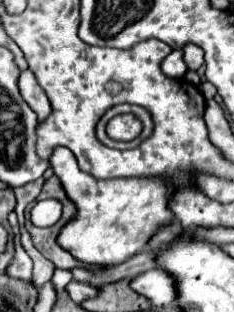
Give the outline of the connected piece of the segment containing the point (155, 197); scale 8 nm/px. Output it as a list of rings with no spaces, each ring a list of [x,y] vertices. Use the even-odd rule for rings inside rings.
[[[59,146],[51,152],[49,164],[55,176],[61,180],[69,200],[73,200],[77,214],[59,232],[57,242],[75,260],[87,266],[115,266],[137,252],[143,252],[149,238],[157,228],[173,220],[173,212],[167,208],[171,188],[163,180],[155,178],[113,178],[97,180],[77,166],[75,156]]]

